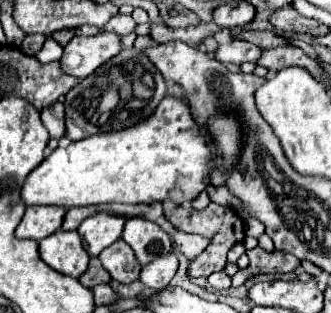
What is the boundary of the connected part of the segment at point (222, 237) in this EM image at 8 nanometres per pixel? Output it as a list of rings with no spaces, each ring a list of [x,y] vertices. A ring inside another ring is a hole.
[[[209,203],[205,209],[193,209],[191,205],[177,205],[167,219],[181,231],[191,231],[191,233],[199,233],[203,237],[209,239],[207,251],[203,251],[195,261],[189,263],[189,277],[209,277],[213,271],[223,271],[227,265],[227,253],[233,245],[239,243],[239,237],[235,235],[235,225],[239,225],[239,215],[235,213],[235,209],[231,207],[223,207],[217,203]]]

